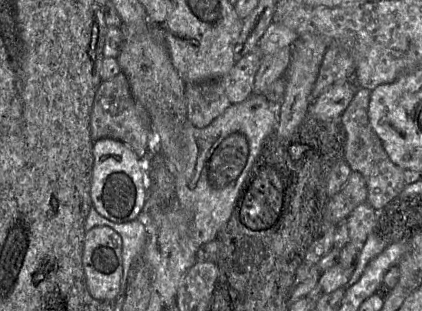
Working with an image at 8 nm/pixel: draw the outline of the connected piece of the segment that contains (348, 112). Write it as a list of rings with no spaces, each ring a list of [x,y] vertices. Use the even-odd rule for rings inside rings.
[[[358,88],[348,107],[341,114],[341,121],[347,133],[345,161],[352,171],[359,172],[367,185],[367,202],[375,209],[382,210],[397,198],[406,186],[404,170],[391,161],[378,135],[369,121],[368,109],[371,91]]]

